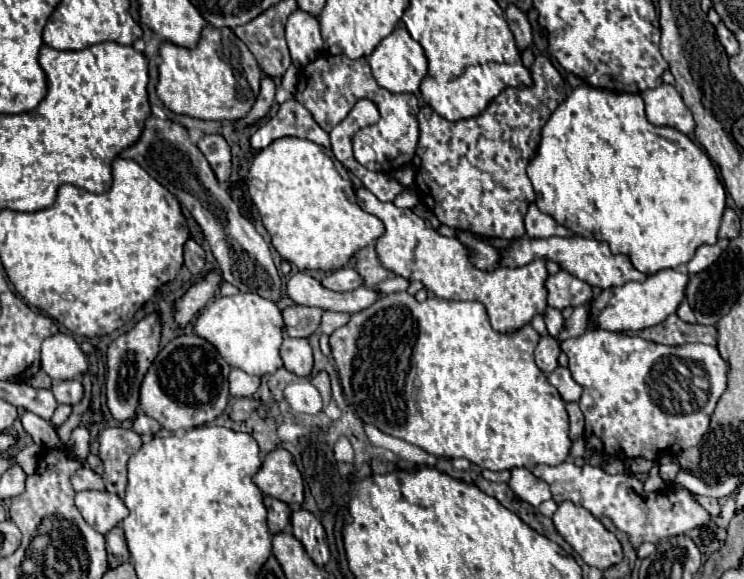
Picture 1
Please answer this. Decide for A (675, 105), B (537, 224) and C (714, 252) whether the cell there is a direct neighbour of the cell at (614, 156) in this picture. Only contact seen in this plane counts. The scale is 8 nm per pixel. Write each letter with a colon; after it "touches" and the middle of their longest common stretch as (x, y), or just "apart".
A: touches (660, 125)
B: touches (554, 218)
C: touches (697, 248)

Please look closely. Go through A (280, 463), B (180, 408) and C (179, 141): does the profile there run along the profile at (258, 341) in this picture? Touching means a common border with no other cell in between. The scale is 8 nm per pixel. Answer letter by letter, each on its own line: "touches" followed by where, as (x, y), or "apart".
A: apart
B: touches (214, 347)
C: touches (258, 294)

